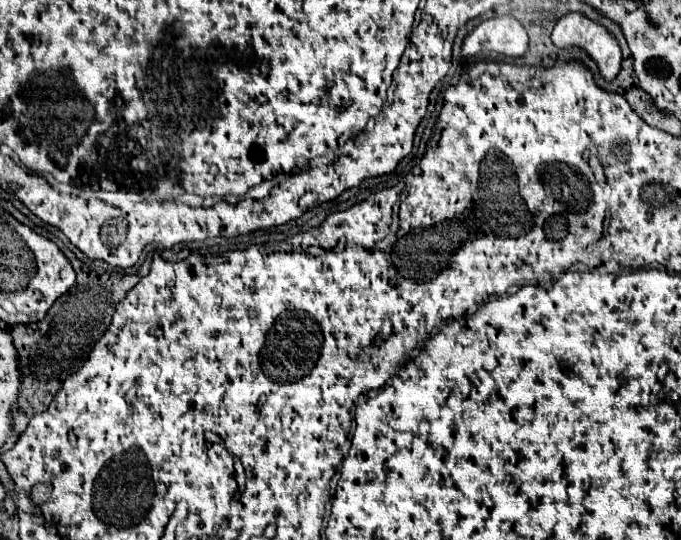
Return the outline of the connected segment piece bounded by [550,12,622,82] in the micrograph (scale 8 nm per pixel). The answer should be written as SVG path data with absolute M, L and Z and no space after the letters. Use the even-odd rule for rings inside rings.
M566 14L552 30L552 42L558 48L582 48L600 68L600 76L612 82L622 64L622 52L614 36L600 24L584 18L582 14Z

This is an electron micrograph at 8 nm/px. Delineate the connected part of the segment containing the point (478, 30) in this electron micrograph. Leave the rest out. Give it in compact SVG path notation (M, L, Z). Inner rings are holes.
M496 16L478 24L462 44L462 56L470 58L480 52L498 52L510 58L522 58L528 50L528 34L512 16Z

